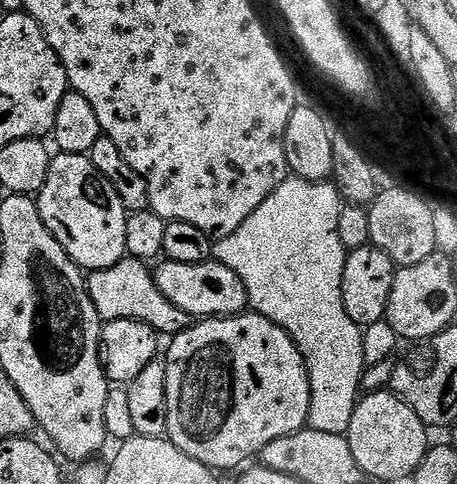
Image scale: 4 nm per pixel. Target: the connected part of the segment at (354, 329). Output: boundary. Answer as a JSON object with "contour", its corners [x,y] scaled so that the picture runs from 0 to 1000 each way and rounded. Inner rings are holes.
{"contour":[[[624,370],[503,490],[470,496],[470,541],[512,556],[538,589],[545,636],[558,649],[600,663],[641,700],[674,756],[678,779],[678,853],[672,880],[696,895],[759,901],[766,862],[792,816],[788,783],[796,777],[796,688],[757,647],[748,622],[748,564],[757,514],[740,490],[740,448],[748,413],[733,376],[689,378],[667,370]]]}

